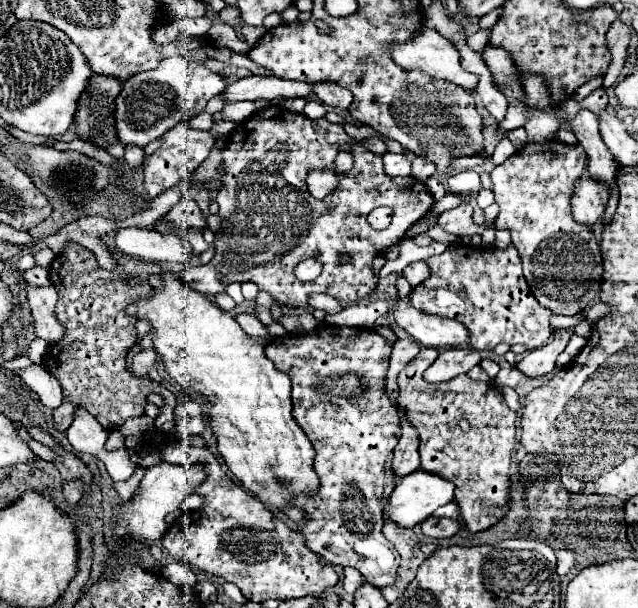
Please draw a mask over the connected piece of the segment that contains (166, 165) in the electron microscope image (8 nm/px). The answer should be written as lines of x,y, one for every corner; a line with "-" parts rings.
187,122
185,124
177,124
175,128
171,128
171,132
167,132
163,138
163,146
157,148
151,156
145,158
143,170
145,170
145,190
149,192
149,196
159,196
163,190
175,186
175,184
185,184
193,178
193,172
201,166
201,162
209,156
213,142
217,136
221,134
229,134
231,128
235,128
233,122
215,122
211,130
203,132
203,130
193,130

